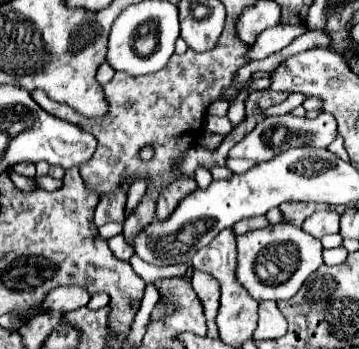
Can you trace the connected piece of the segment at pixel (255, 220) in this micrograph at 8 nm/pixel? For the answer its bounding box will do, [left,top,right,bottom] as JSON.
[233,217,269,235]

